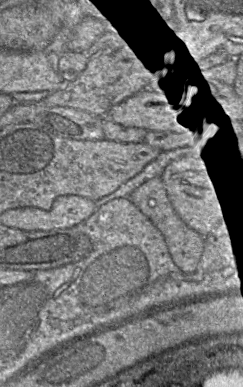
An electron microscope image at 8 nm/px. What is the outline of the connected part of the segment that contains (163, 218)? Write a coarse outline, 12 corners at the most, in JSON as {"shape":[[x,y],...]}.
{"shape":[[161,177],[129,199],[161,231],[174,263],[194,272],[204,236],[176,213]]}

